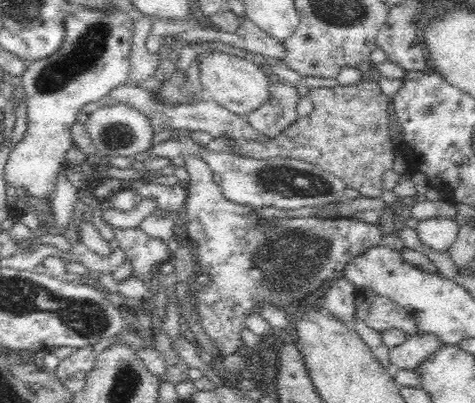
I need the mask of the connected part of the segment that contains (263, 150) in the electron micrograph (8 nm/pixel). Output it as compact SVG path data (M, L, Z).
M362 79L356 84L347 86L338 84L331 88L318 88L317 90L312 91L311 97L314 100L314 107L310 115L307 115L306 117L298 116L296 118L296 121L294 121L294 123L291 123L286 129L284 129L284 131L282 131L280 135L266 138L263 142L260 142L260 140L239 141L236 148L238 148L240 155L248 156L249 158L254 159L270 159L274 157L288 157L290 159L299 159L311 163L314 166L318 166L324 171L327 171L328 173L334 174L336 177L339 177L346 184L346 187L359 191L359 195L361 197L381 197L382 192L384 191L382 185L382 175L384 175L384 173L386 173L388 169L392 169L394 161L393 150L396 147L394 142L391 140L390 135L388 134L388 123L390 123L390 119L388 117L388 108L391 97L386 96L386 94L384 94L382 90L380 90L380 86L378 86L378 83L374 79Z

